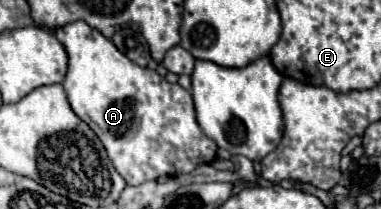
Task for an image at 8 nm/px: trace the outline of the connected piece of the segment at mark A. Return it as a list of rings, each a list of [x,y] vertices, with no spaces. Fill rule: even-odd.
[[[86,21],[56,29],[56,37],[68,53],[68,73],[62,85],[72,111],[100,137],[128,185],[140,185],[160,175],[184,175],[216,159],[218,145],[200,129],[190,91],[168,83],[154,69],[130,61]]]

